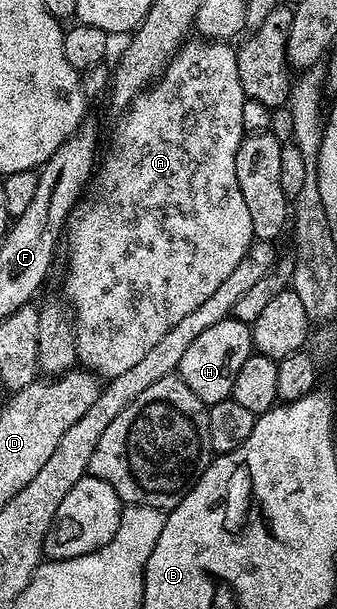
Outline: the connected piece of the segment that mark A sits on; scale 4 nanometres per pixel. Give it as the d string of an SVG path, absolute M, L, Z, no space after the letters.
M226 41L190 42L182 43L171 55L170 62L166 64L161 75L121 112L119 119L122 120L114 131L114 144L111 145L106 160L103 163L101 160L96 171L98 187L102 192L91 203L83 202L68 220L70 264L66 267L65 302L72 308L72 315L76 320L78 363L106 381L120 377L120 373L132 369L132 365L137 365L152 350L152 345L156 345L156 341L160 341L160 337L164 337L164 333L172 329L172 325L179 323L199 305L204 305L204 301L208 301L208 297L212 297L212 293L216 293L216 289L231 275L232 269L240 265L240 261L246 256L246 250L255 242L248 204L244 201L244 193L240 193L240 185L236 181L236 149L240 149L240 141L244 137L243 110L247 101L240 85L238 57L235 48Z

